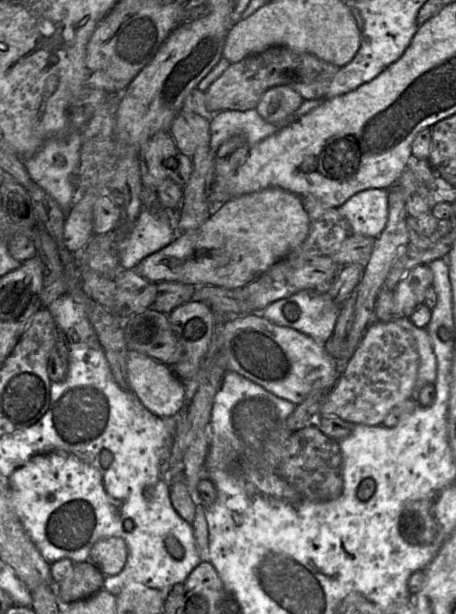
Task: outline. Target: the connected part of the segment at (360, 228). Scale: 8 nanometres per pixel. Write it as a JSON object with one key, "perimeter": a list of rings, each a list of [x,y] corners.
{"perimeter":[[[372,188],[360,191],[338,207],[352,235],[377,238],[388,221],[388,190]]]}

